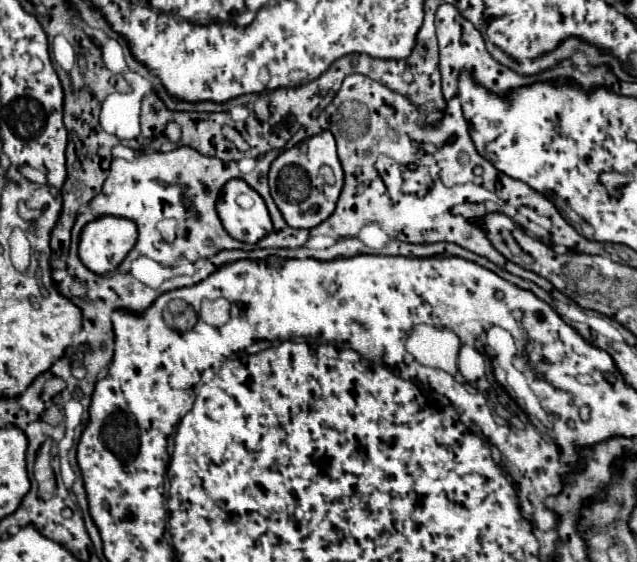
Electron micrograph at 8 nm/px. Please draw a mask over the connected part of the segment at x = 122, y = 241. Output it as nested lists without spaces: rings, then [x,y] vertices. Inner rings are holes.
[[[101,216],[85,224],[79,240],[79,258],[95,274],[113,272],[135,246],[135,222],[117,216]]]

